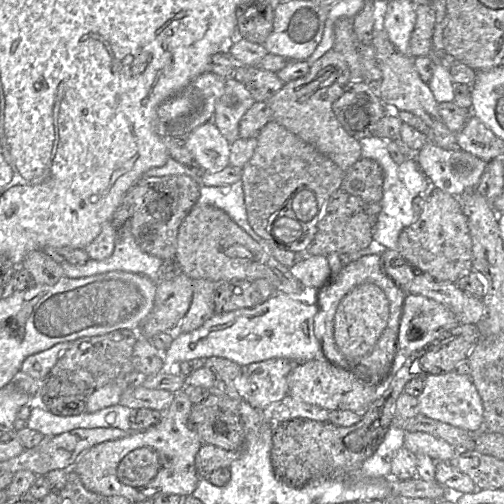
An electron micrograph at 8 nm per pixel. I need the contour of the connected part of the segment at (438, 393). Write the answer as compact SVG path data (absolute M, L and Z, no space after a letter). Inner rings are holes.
M454 371L439 375L427 375L424 378L423 390L417 396L417 400L420 413L428 418L468 431L475 431L482 427L482 400L469 376L459 375Z

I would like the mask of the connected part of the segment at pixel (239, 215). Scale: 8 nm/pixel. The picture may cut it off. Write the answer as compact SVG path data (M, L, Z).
M241 180L222 187L201 186L195 205L211 205L225 211L239 227L265 247L268 240L258 236L249 225Z

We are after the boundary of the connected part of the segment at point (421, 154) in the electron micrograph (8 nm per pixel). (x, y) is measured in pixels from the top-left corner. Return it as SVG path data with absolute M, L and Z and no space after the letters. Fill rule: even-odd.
M428 142L415 153L415 160L432 188L459 197L465 191L476 189L486 167L486 162L463 150L445 150Z

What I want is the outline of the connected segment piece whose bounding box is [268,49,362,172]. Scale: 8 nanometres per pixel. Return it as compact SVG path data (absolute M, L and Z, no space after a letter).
M331 49L310 66L306 76L284 84L268 100L272 121L315 147L344 172L362 158L359 141L345 131L332 110L333 103L350 82L351 75L345 57Z

